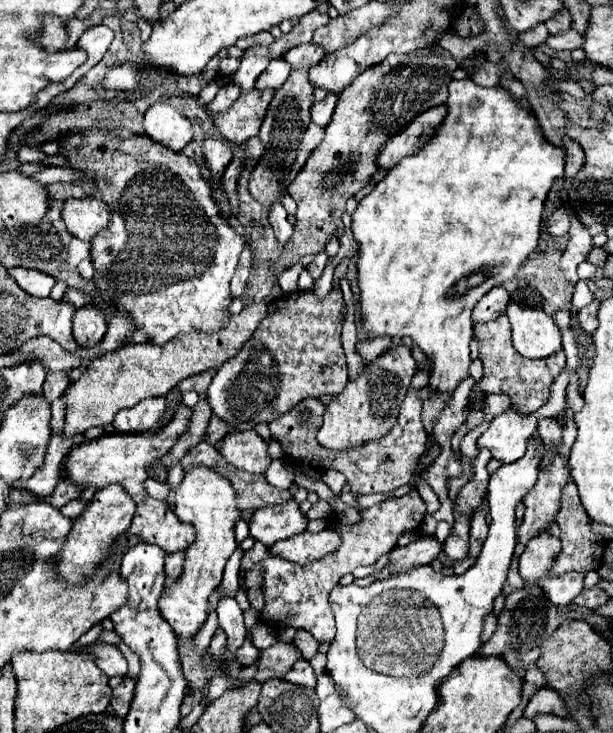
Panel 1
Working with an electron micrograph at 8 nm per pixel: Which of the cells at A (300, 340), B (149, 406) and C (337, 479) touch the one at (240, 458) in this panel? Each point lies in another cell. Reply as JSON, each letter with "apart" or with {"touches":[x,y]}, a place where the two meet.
{"A":{"touches":[241,429]},"B":"apart","C":"apart"}

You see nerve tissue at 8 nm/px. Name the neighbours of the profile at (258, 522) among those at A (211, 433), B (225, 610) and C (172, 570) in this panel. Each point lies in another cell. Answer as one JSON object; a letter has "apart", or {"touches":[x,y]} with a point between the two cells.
{"A":"apart","B":"apart","C":"apart"}

